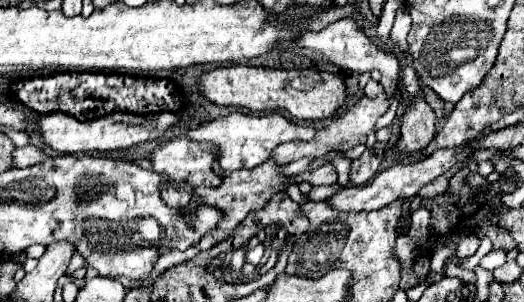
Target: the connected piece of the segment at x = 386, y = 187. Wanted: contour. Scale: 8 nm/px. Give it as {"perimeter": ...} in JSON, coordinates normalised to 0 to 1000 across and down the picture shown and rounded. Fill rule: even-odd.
{"perimeter":[[[876,483],[872,497],[838,497],[838,510],[823,510],[800,536],[788,536],[788,543],[754,543],[731,570],[723,570],[708,603],[693,609],[693,616],[662,616],[655,623],[651,636],[643,636],[635,656],[628,656],[628,675],[635,675],[635,689],[647,689],[651,702],[689,702],[689,695],[723,695],[761,656],[777,662],[777,656],[788,656],[796,649],[796,636],[826,603],[838,576],[853,570],[857,550],[887,530],[899,503],[884,503],[884,490]]]}

